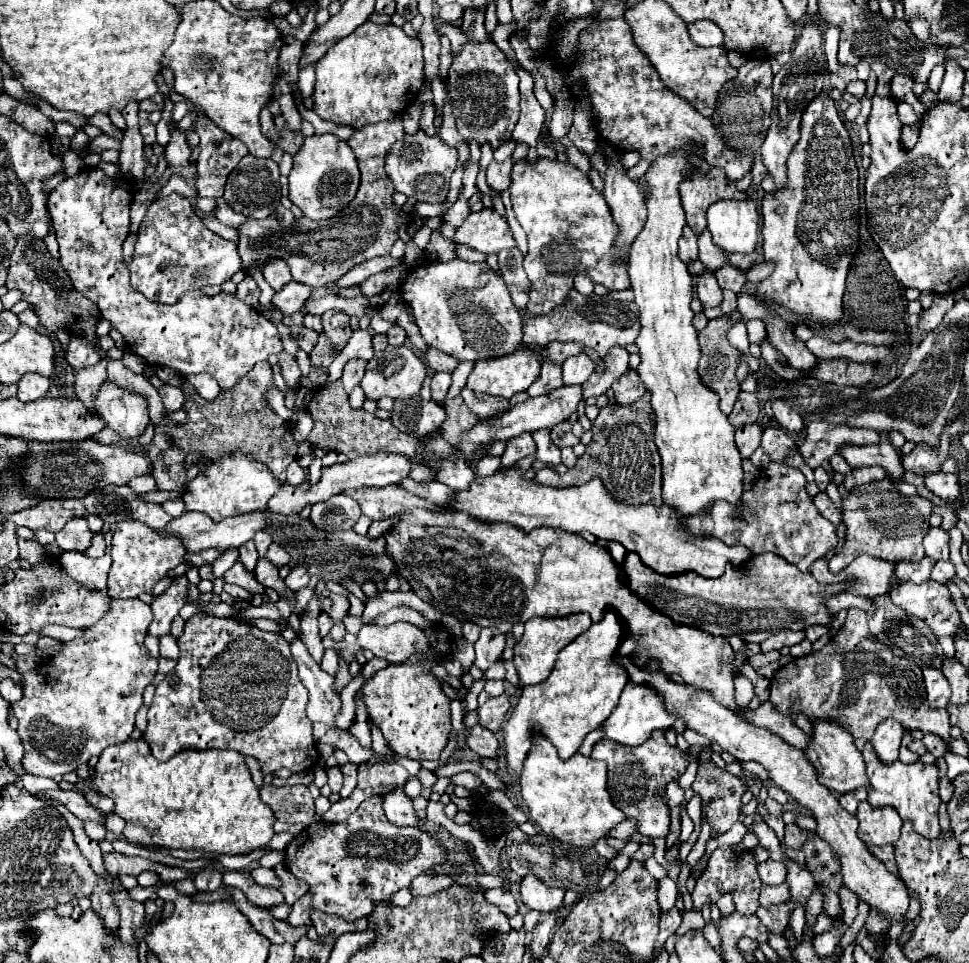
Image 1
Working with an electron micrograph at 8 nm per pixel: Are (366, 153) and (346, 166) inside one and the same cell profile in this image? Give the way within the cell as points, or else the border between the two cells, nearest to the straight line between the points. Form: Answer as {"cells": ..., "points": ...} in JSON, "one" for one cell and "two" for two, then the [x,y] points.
{"cells":"two","points":[[331,219],[349,206],[355,199],[360,186],[361,175],[357,157],[353,150],[351,150],[348,142]]}

